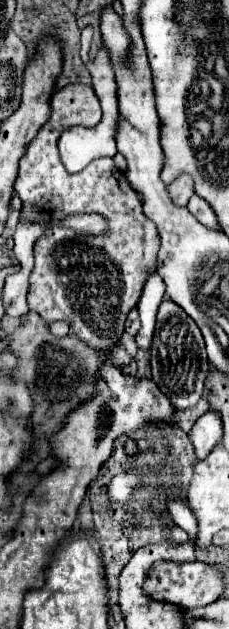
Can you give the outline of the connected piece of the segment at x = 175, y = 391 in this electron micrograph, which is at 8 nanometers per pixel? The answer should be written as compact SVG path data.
M168 296L162 300L158 310L156 330L150 348L150 366L152 366L152 380L178 410L190 410L198 404L204 392L204 380L210 370L206 360L204 338L196 322Z

